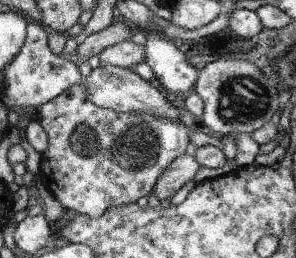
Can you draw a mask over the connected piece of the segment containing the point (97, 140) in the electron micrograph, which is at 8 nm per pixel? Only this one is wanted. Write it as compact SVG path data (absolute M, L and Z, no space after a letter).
M81 84L66 88L57 99L40 107L36 120L49 138L49 148L42 152L38 178L67 213L79 213L93 218L105 215L114 206L133 204L152 192L170 164L180 154L184 154L188 146L188 128L182 121L154 116L148 112L122 113L102 109L89 100Z

